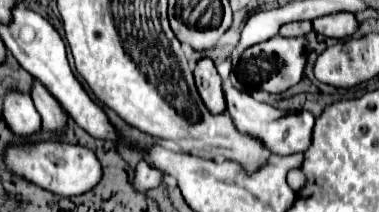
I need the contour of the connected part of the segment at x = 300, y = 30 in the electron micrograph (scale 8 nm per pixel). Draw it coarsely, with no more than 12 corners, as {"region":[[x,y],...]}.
{"region":[[288,22],[282,36],[302,36],[312,30],[310,22]]}

